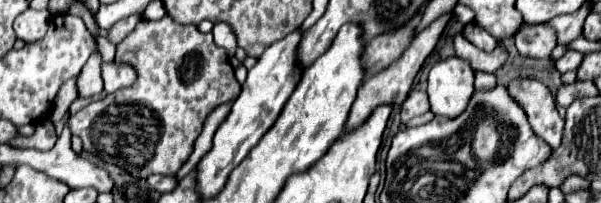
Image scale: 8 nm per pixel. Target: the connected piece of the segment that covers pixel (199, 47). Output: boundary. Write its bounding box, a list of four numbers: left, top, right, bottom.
[68,16,240,178]

